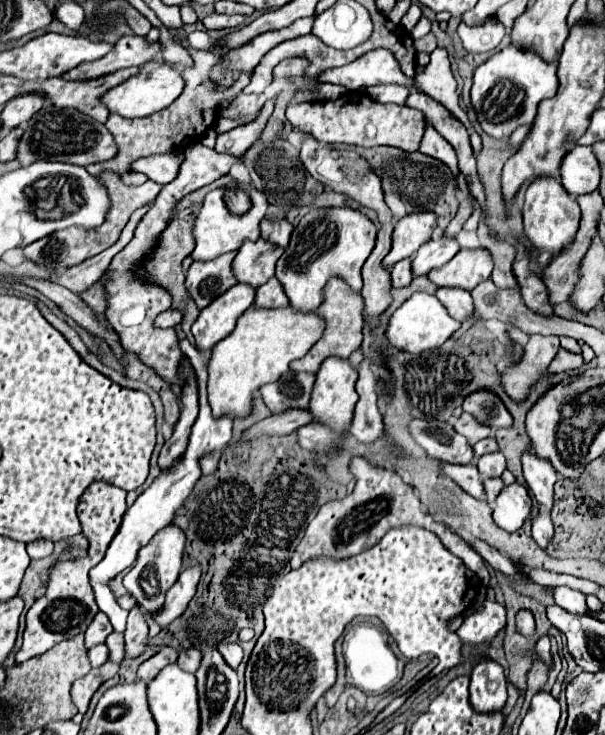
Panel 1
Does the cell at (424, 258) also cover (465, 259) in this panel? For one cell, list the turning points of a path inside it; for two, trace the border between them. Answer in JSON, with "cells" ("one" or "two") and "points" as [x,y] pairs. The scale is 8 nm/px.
{"cells":"two","points":[[428,276],[432,270],[438,269],[451,261],[462,248]]}

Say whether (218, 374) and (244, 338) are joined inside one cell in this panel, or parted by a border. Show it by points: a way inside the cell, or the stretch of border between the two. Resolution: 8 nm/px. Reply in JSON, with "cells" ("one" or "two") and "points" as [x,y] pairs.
{"cells":"one","points":[[226,356]]}

